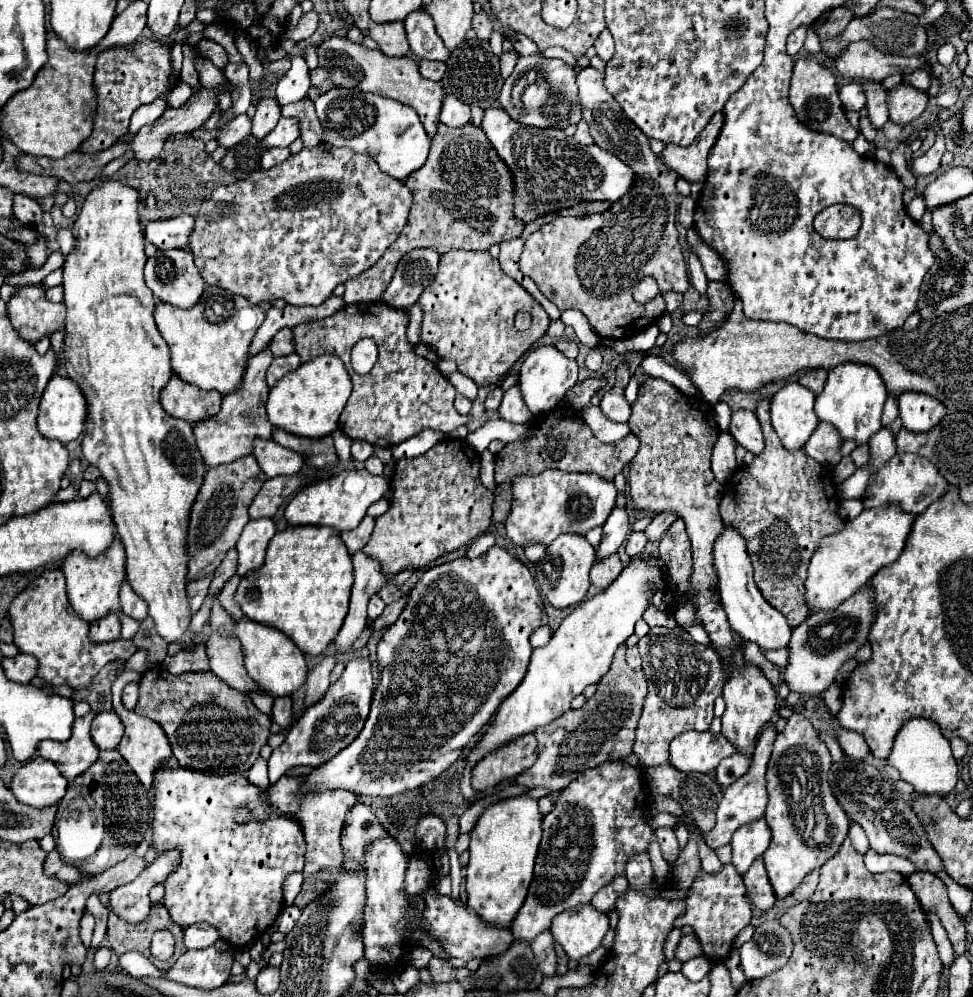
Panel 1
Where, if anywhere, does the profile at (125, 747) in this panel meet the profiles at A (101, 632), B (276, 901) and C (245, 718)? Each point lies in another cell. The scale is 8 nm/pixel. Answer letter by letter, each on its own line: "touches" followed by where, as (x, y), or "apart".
A: apart
B: touches (155, 771)
C: touches (160, 727)

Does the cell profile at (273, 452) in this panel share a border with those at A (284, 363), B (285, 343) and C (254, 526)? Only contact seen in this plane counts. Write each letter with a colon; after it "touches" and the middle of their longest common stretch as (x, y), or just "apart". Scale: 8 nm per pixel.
A: apart
B: apart
C: apart

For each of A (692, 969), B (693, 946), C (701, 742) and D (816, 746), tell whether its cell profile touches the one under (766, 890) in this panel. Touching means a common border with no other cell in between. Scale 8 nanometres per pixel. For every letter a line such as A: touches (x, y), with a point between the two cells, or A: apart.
A: apart
B: apart
C: apart
D: touches (768, 878)

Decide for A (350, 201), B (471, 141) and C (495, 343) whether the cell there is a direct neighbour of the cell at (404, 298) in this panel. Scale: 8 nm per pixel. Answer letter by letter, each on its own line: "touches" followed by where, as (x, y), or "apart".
A: apart
B: touches (403, 256)
C: touches (431, 281)

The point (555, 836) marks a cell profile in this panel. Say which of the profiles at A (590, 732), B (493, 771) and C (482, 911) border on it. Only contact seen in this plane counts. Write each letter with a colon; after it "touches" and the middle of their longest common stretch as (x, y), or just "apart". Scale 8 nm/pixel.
A: touches (589, 769)
B: apart
C: touches (533, 871)

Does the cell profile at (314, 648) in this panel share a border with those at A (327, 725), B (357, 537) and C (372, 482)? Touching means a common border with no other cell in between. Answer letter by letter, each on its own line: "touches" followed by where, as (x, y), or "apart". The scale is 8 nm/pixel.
A: apart
B: touches (344, 544)
C: touches (316, 525)

